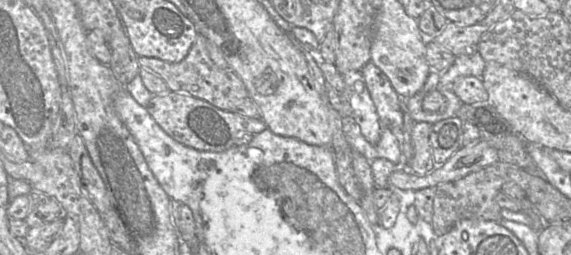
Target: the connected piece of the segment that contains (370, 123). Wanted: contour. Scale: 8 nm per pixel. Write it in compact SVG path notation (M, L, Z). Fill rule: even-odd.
M349 71L343 74L343 80L345 88L340 95L349 102L352 108L352 118L369 143L378 143L382 124L362 74L360 71Z

